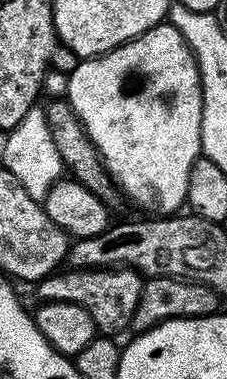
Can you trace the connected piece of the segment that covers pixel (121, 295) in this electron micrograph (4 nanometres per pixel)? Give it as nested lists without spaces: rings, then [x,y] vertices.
[[[110,267],[107,269],[69,269],[56,271],[36,282],[38,302],[58,301],[59,303],[79,303],[83,311],[95,319],[98,334],[118,335],[130,328],[135,307],[139,303],[139,295],[143,278],[135,269],[128,267]]]

